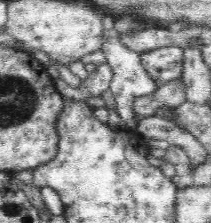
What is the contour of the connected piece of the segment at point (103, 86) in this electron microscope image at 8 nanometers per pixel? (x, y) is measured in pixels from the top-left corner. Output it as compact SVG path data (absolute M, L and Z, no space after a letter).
M101 63L76 89L61 78L55 79L54 83L63 98L86 103L85 98L101 96L105 90L109 90L111 78L113 78L113 69L107 63Z

